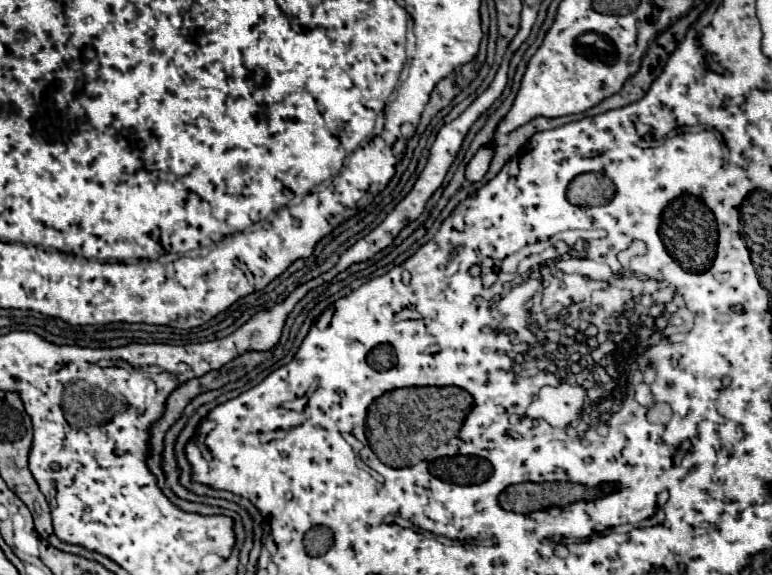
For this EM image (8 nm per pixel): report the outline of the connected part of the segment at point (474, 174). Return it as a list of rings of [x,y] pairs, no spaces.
[[[481,148],[481,150],[475,154],[475,158],[469,162],[469,166],[467,166],[467,178],[473,180],[473,182],[481,180],[481,178],[485,176],[487,168],[489,168],[491,156],[493,156],[493,150],[491,150],[491,148]]]

